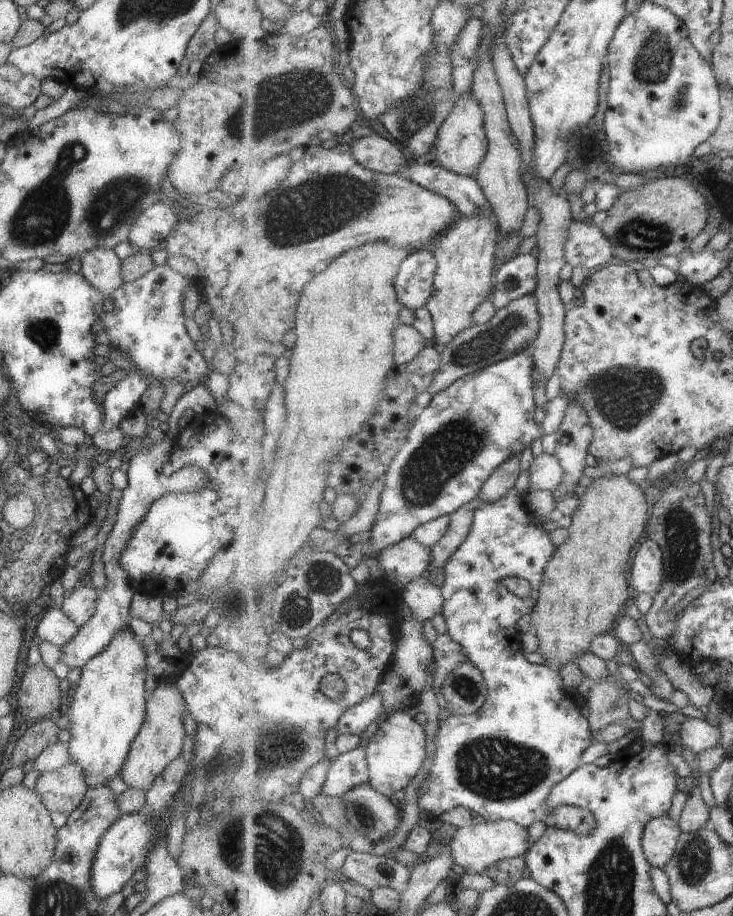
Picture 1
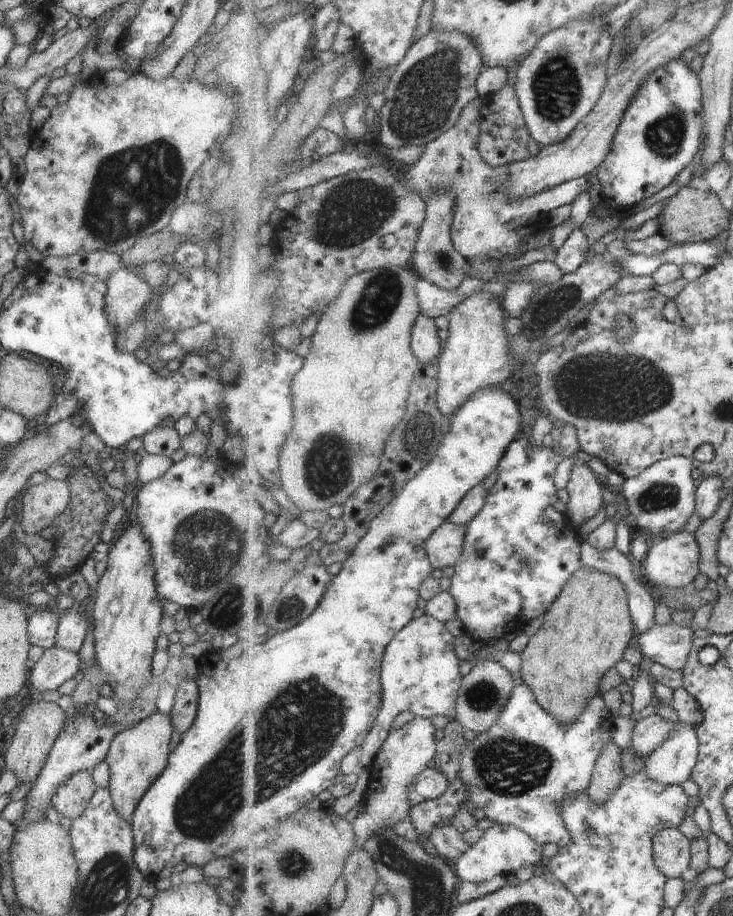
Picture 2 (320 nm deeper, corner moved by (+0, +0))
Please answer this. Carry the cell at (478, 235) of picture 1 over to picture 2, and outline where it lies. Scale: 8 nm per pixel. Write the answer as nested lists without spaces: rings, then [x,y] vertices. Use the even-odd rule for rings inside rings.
[[[477,292],[451,310],[449,319],[449,339],[443,345],[443,351],[436,363],[439,368],[439,410],[451,417],[471,394],[489,388],[501,386],[507,378],[515,377],[513,366],[509,362],[509,340],[505,332],[507,314],[502,308],[501,298],[489,292]]]

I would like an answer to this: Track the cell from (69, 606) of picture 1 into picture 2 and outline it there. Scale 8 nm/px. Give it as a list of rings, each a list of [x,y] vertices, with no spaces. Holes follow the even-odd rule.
[[[70,608],[59,613],[54,647],[77,653],[83,644],[88,624],[82,612]]]

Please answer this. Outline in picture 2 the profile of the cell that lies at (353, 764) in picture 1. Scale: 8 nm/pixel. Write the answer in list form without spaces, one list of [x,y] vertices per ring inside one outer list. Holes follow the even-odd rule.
[[[436,766],[425,768],[409,786],[411,806],[439,798],[447,789],[448,781]]]

